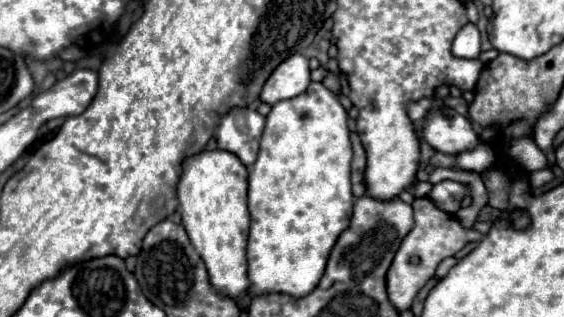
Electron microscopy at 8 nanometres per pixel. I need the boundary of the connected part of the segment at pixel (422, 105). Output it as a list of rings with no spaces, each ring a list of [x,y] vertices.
[[[421,98],[421,100],[417,100],[417,102],[409,102],[409,104],[407,104],[407,116],[409,116],[413,122],[423,120],[425,114],[427,114],[427,110],[431,108],[432,100],[432,98]]]

